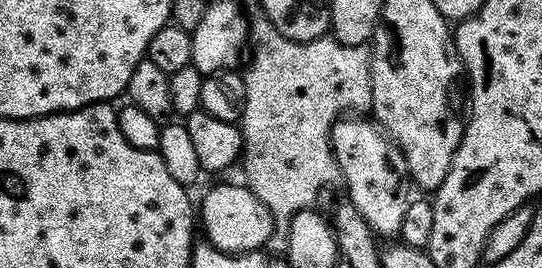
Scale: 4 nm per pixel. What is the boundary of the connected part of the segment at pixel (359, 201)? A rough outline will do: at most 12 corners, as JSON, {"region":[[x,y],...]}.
{"region":[[341,118],[331,147],[374,230],[411,203],[405,156],[376,123]]}

